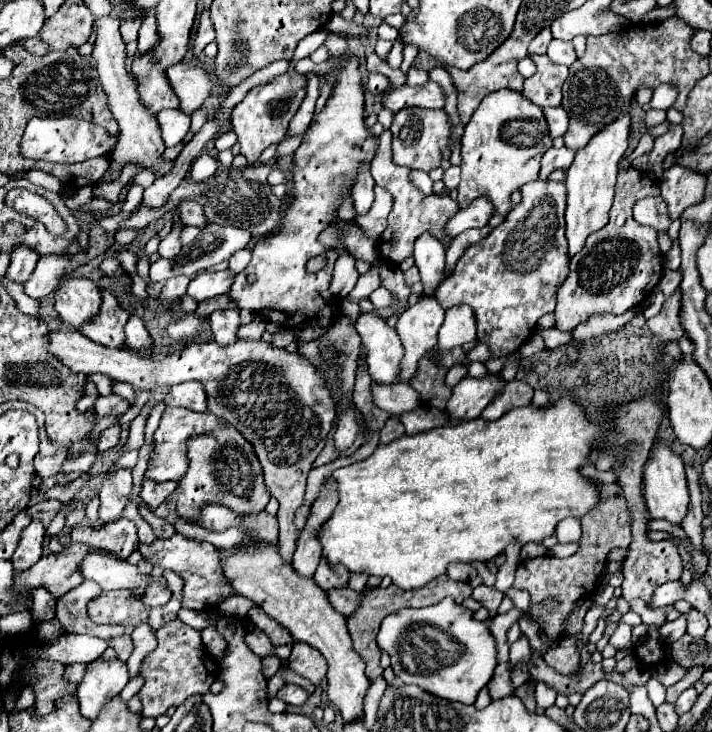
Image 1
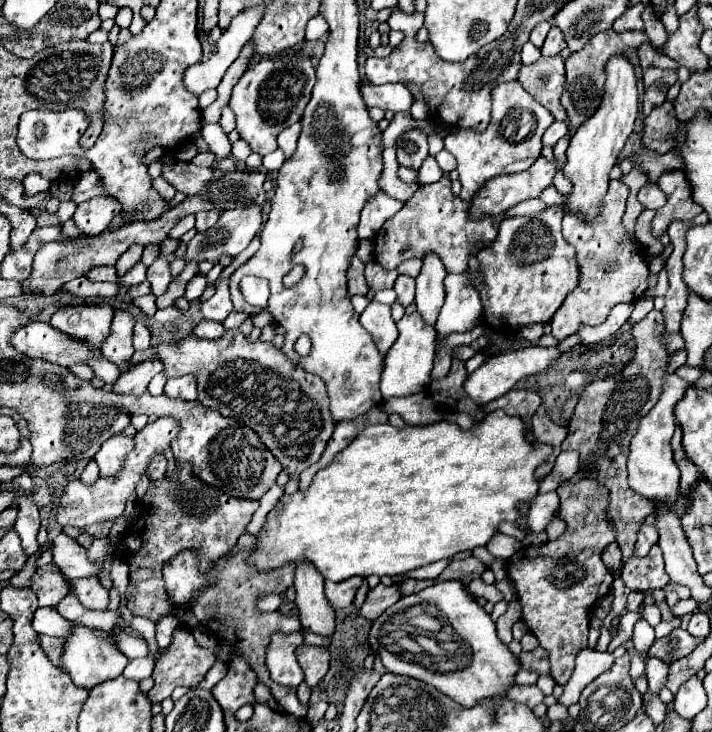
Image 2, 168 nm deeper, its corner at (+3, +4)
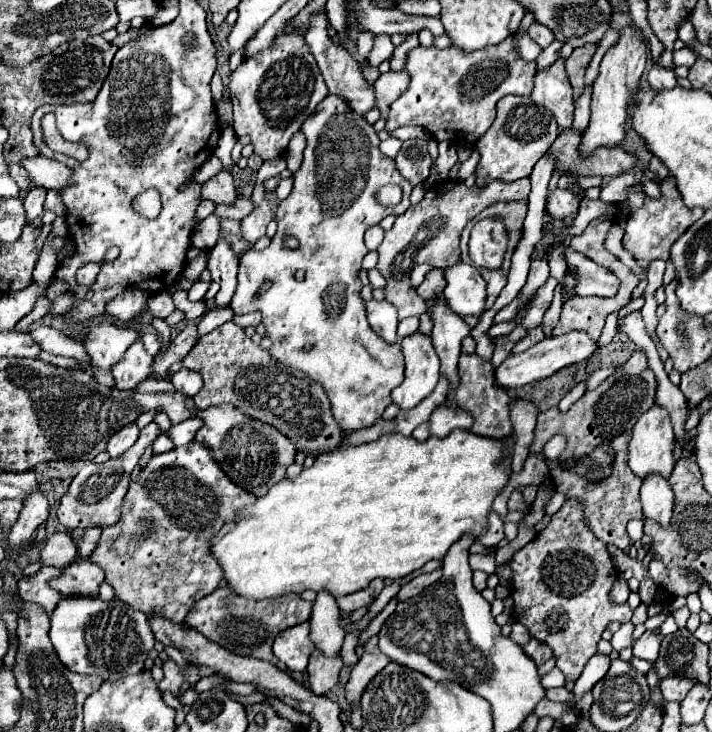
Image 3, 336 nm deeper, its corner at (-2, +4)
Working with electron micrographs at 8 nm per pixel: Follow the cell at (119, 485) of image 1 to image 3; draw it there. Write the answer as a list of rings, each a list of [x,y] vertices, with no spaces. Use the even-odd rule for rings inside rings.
[[[130,423],[130,425],[126,425],[126,427],[122,427],[110,441],[108,441],[108,453],[110,453],[110,457],[112,459],[116,459],[116,457],[120,457],[122,453],[126,453],[134,443],[136,443],[136,439],[138,439],[138,427],[136,427],[136,423]]]

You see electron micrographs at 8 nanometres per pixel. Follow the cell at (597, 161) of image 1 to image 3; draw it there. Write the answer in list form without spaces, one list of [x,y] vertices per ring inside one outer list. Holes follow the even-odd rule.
[[[626,27],[614,47],[608,49],[600,63],[600,73],[592,87],[592,117],[584,131],[584,143],[580,143],[580,155],[592,155],[596,147],[616,147],[626,137],[628,111],[634,105],[634,97],[640,87],[640,77],[646,67],[646,45],[634,29]]]

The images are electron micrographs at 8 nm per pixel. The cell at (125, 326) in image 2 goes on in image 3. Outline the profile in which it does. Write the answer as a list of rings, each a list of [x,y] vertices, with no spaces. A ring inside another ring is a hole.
[[[138,333],[136,343],[132,343],[132,347],[128,347],[128,351],[124,353],[124,359],[120,359],[120,363],[116,363],[116,367],[112,367],[112,375],[116,379],[118,389],[134,389],[140,381],[144,381],[150,375],[152,357],[142,347],[140,337],[142,337],[142,333]]]

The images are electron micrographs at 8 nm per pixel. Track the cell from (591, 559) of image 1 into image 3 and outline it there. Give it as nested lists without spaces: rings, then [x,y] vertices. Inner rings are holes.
[[[566,499],[564,505],[552,515],[552,521],[544,531],[536,535],[526,547],[522,547],[508,563],[512,567],[512,599],[514,599],[514,621],[522,623],[532,637],[550,645],[556,657],[556,667],[564,673],[566,681],[576,681],[588,659],[596,653],[602,631],[610,621],[626,623],[632,617],[628,603],[612,603],[608,593],[618,577],[618,571],[610,559],[604,541],[592,535],[590,527],[584,523],[582,503],[576,499]]]

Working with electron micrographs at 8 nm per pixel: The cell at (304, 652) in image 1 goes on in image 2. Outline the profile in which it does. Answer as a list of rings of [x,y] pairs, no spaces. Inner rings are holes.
[[[303,645],[297,649],[297,661],[305,673],[305,683],[309,687],[315,687],[325,673],[329,671],[333,649],[331,647],[313,647],[313,645]]]

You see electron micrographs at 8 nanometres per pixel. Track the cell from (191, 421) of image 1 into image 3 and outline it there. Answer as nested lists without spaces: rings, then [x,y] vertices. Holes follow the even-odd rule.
[[[150,423],[140,431],[138,441],[132,445],[132,449],[128,449],[124,455],[120,455],[118,459],[108,459],[102,465],[96,463],[88,463],[70,483],[66,495],[60,499],[60,507],[58,507],[58,521],[66,527],[66,529],[90,529],[90,527],[110,527],[120,519],[120,511],[124,507],[124,495],[128,493],[128,485],[130,485],[130,473],[132,469],[138,465],[140,455],[144,453],[146,447],[150,447],[158,437],[160,437],[162,429],[158,427],[158,423]]]

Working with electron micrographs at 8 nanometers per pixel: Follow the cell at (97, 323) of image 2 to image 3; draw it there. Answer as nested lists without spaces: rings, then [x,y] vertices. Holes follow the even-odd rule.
[[[96,323],[88,327],[82,343],[92,357],[92,363],[100,369],[110,369],[122,359],[124,351],[136,341],[136,331],[116,323]]]

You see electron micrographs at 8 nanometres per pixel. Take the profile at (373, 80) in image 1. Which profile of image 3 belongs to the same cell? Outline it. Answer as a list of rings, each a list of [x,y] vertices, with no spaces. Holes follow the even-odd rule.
[[[526,13],[526,17],[522,19],[518,31],[514,35],[510,35],[508,39],[504,39],[498,45],[490,45],[472,53],[462,53],[456,47],[448,47],[448,49],[438,49],[434,45],[424,47],[418,45],[412,51],[408,51],[406,55],[406,65],[404,71],[410,75],[410,85],[408,89],[390,105],[390,115],[386,121],[386,129],[398,129],[402,125],[420,125],[424,127],[430,135],[440,137],[438,141],[454,141],[458,135],[460,143],[472,145],[480,135],[484,135],[488,131],[488,127],[494,123],[496,117],[496,103],[500,97],[504,95],[530,95],[532,91],[532,79],[536,73],[536,63],[534,61],[526,61],[520,57],[518,49],[516,49],[516,35],[522,35],[524,31],[530,29],[530,25],[534,23],[534,15]]]

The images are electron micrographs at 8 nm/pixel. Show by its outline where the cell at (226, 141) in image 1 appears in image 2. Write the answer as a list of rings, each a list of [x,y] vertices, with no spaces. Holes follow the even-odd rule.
[[[227,105],[221,109],[221,121],[219,121],[219,125],[223,127],[223,131],[227,135],[235,129],[235,115],[233,115],[233,111]]]

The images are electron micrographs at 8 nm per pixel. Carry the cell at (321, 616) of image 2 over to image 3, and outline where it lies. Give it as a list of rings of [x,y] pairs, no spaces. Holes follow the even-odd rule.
[[[318,591],[312,603],[312,615],[310,615],[312,643],[320,651],[324,651],[324,655],[332,657],[340,651],[344,635],[346,633],[340,623],[340,609],[334,601],[334,595],[328,595],[328,591]]]

